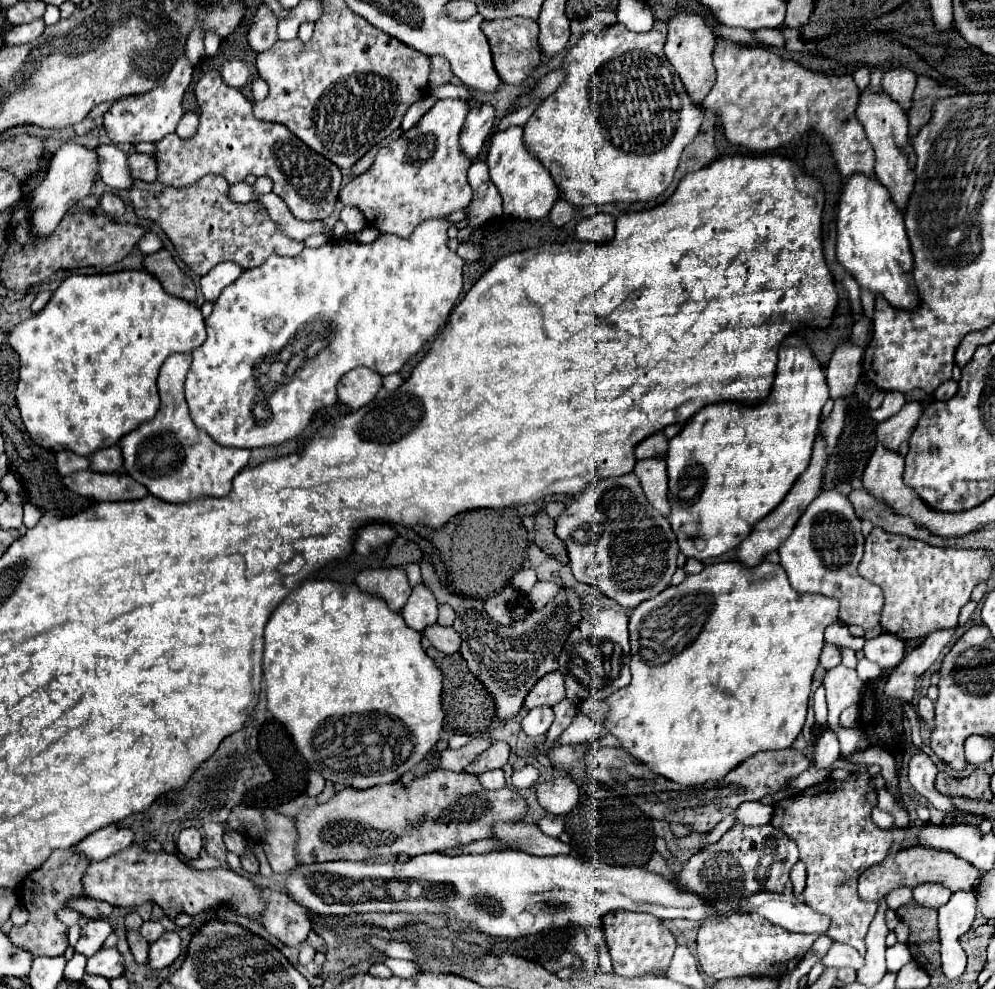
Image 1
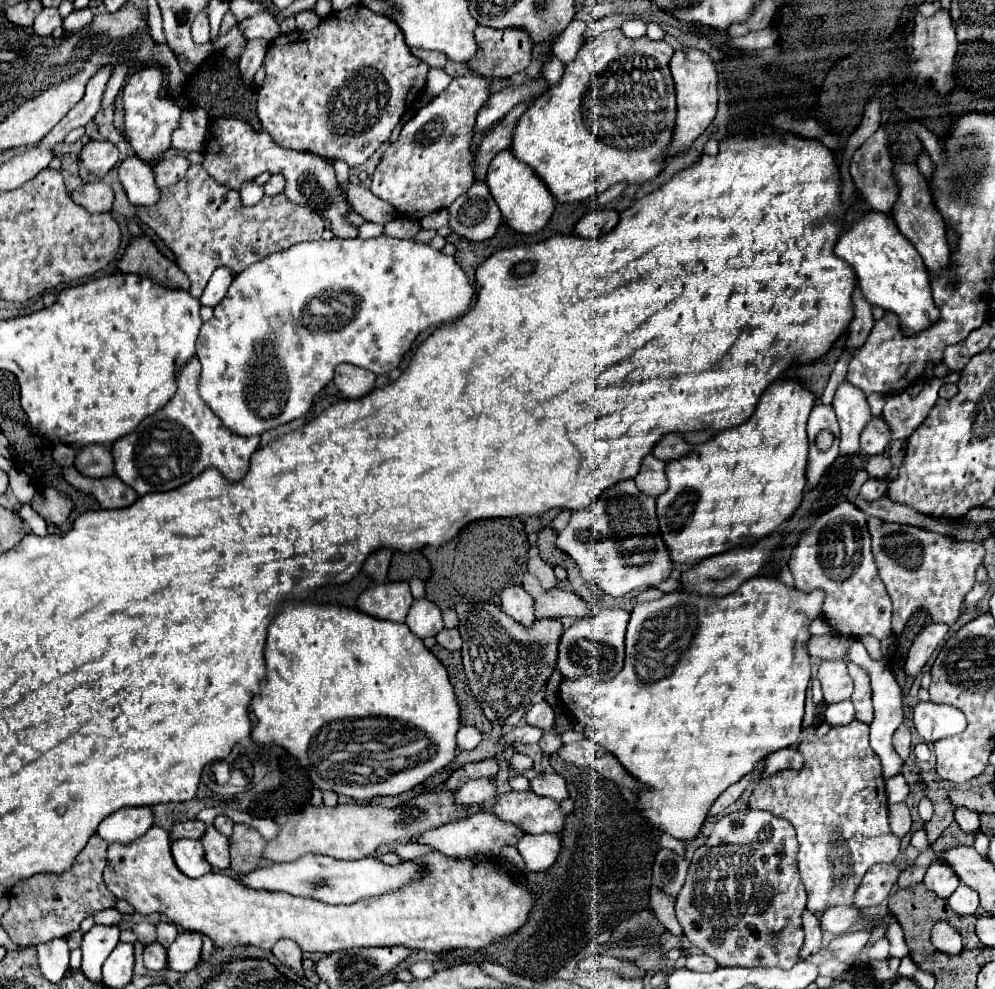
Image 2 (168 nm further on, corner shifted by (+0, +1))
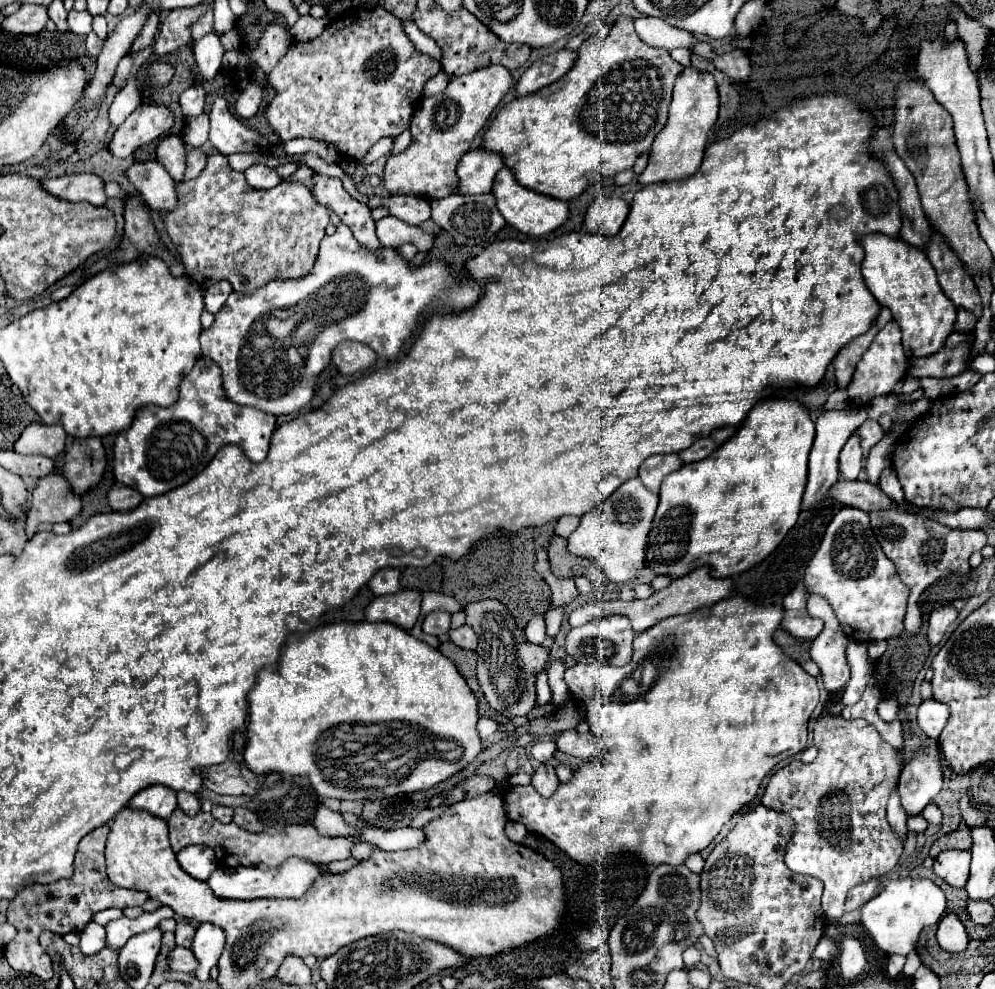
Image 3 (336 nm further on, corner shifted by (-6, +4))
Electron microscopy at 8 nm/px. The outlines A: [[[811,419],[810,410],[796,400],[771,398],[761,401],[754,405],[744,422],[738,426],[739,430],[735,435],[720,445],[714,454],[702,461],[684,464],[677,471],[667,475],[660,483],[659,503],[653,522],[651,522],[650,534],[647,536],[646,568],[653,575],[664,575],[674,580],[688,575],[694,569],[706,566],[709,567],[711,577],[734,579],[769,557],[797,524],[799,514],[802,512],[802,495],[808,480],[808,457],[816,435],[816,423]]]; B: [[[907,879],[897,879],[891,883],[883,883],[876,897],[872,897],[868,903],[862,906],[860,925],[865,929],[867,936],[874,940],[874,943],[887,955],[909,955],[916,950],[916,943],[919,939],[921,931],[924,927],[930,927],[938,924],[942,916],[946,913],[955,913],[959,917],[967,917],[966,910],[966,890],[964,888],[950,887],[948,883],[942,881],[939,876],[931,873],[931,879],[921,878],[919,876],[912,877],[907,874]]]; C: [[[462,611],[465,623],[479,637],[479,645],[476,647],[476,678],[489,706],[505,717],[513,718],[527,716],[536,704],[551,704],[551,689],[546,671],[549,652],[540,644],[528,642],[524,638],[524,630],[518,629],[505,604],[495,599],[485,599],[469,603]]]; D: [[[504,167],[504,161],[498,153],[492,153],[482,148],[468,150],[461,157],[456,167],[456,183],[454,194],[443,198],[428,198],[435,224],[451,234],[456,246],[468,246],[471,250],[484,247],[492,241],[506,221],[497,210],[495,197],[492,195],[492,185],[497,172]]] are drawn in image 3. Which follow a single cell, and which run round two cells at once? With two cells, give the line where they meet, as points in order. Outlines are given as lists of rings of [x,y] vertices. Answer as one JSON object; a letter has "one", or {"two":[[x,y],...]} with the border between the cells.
{"A":"one","B":{"two":[[931,878],[944,892],[946,912]]},"C":{"two":[[545,670],[534,681],[536,703]]},"D":{"two":[[491,192],[472,194],[454,194]]}}

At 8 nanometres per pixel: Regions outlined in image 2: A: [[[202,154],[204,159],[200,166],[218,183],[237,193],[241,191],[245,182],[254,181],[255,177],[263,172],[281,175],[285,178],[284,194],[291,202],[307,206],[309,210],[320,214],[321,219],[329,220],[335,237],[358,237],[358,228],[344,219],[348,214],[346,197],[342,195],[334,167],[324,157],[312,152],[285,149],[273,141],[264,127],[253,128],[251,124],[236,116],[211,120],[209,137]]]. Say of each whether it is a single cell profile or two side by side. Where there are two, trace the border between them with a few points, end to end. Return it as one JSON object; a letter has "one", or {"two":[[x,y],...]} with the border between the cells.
{"A":"one"}

